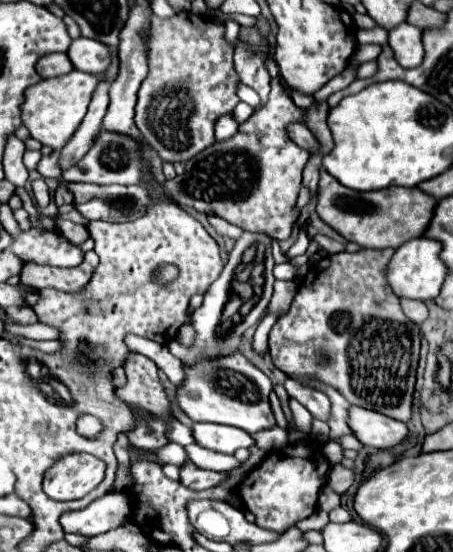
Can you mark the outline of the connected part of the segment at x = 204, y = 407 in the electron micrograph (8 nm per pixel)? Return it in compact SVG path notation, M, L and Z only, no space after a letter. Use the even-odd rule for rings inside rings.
M232 354L232 358L220 358L220 362L200 362L192 370L186 370L186 380L178 388L178 402L182 410L194 422L216 422L248 430L250 434L276 426L276 418L270 406L272 382L258 370L246 356Z

